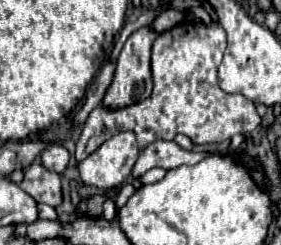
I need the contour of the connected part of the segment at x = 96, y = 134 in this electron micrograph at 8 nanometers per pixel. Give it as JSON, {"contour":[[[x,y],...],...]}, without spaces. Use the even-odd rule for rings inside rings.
{"contour":[[[182,21],[174,29],[160,33],[152,47],[152,95],[120,109],[108,109],[104,105],[96,107],[82,127],[74,153],[76,159],[86,159],[106,139],[122,131],[136,133],[140,151],[144,151],[152,141],[174,139],[178,133],[188,135],[196,145],[222,143],[238,133],[250,137],[252,131],[260,127],[260,115],[256,113],[254,103],[244,95],[230,95],[218,85],[218,67],[224,49],[226,33],[218,23],[204,25]]]}

